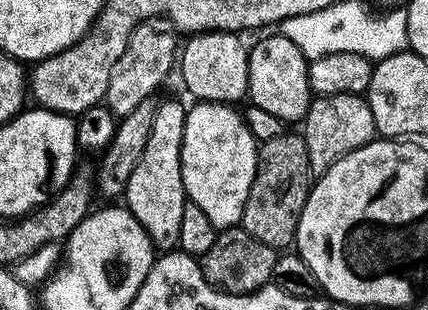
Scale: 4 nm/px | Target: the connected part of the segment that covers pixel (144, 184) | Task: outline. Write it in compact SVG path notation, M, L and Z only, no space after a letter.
M164 102L155 107L155 112L154 120L150 124L150 140L146 140L146 148L142 151L142 160L138 160L138 168L134 168L130 180L124 185L122 202L134 216L134 220L142 224L153 247L157 251L167 252L178 247L182 208L186 201L180 149L188 110L180 102Z

